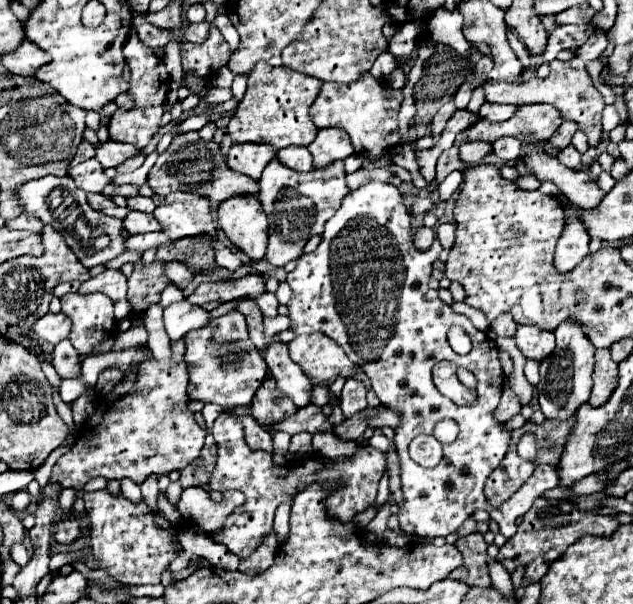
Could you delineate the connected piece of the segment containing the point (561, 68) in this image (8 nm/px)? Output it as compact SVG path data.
M595 31L587 43L579 49L579 55L573 57L571 61L559 61L553 59L549 63L551 75L547 79L533 79L527 83L485 83L485 101L487 103L513 103L513 105L529 105L529 103L549 103L557 107L563 115L563 119L579 123L579 129L587 135L589 145L597 147L603 141L603 127L601 127L601 115L603 115L603 95L597 91L593 85L585 63L589 59L597 59L605 49L607 49L607 33L605 31Z

